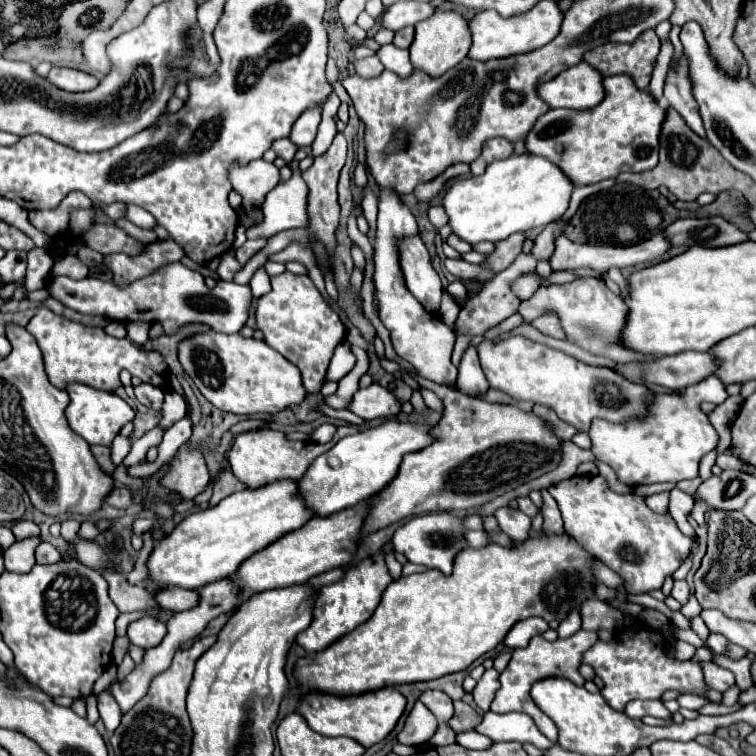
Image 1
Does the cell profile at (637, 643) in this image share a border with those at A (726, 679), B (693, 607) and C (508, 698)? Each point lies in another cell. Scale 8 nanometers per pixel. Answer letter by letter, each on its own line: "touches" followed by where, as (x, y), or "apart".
A: touches (704, 675)
B: apart
C: touches (584, 651)

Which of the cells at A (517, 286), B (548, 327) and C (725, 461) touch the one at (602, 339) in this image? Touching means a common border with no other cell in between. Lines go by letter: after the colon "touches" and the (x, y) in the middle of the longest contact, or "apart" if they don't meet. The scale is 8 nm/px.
A: touches (531, 296)
B: touches (557, 317)
C: apart

